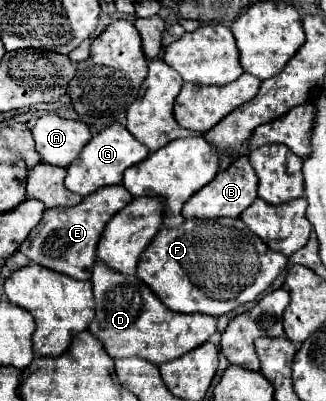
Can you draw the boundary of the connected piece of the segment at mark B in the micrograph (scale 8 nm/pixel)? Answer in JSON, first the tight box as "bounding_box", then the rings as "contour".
{"bounding_box":[182,156,258,218],"contour":[[[240,156],[234,160],[226,170],[218,172],[218,176],[206,184],[202,190],[198,190],[182,208],[184,218],[222,218],[230,216],[236,218],[240,216],[256,198],[256,188],[258,188],[258,176],[254,168],[250,166],[246,156]]]}

